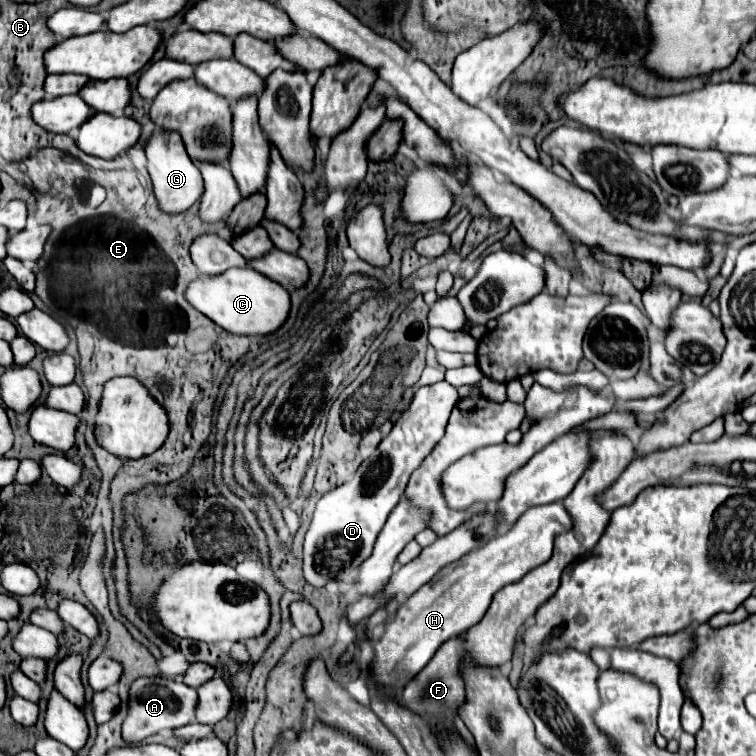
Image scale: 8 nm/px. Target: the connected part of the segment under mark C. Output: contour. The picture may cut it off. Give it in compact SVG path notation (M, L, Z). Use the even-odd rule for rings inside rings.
M229 268L217 276L197 276L185 288L187 302L233 334L269 334L289 314L289 292L253 268Z

